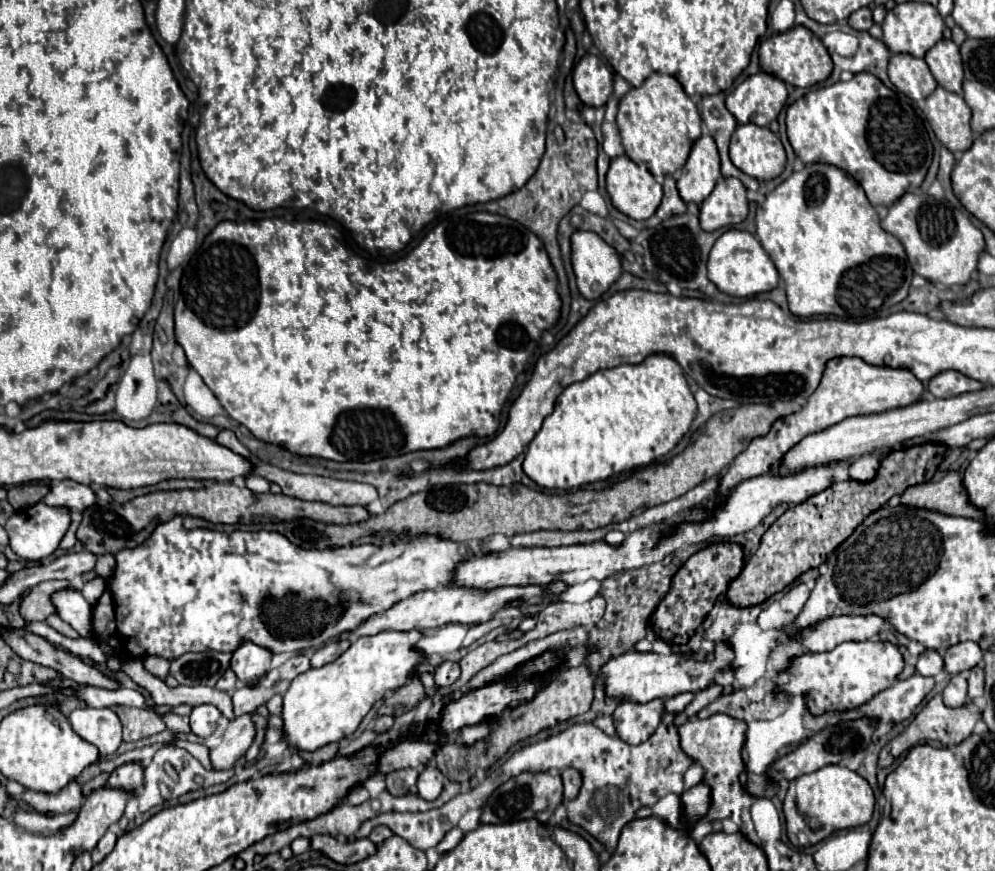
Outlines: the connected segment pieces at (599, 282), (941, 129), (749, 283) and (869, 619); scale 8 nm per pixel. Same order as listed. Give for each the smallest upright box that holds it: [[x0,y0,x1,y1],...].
[[572,231,622,301],[924,87,974,153],[708,229,778,297],[800,615,888,653]]

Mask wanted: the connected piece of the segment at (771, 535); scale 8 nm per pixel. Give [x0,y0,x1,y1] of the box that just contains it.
[724,443,944,607]

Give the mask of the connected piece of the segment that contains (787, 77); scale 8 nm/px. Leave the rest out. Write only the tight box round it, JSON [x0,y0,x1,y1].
[758,25,832,87]

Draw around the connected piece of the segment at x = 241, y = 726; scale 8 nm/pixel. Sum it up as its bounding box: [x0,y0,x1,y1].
[210,715,254,771]

